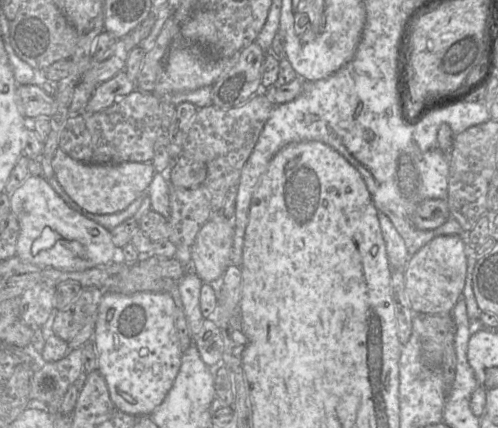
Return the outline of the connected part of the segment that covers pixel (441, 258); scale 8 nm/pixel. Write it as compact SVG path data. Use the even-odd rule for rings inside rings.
M440 235L434 237L413 255L410 255L404 269L404 282L406 295L414 313L430 315L452 314L456 303L462 298L466 279L467 259L464 250L464 236Z

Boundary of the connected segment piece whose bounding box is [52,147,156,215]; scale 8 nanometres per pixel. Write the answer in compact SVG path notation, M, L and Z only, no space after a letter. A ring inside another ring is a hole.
M60 147L55 152L52 166L54 176L71 199L86 211L100 215L118 213L127 208L137 197L147 192L156 172L151 162L84 163L71 158Z

